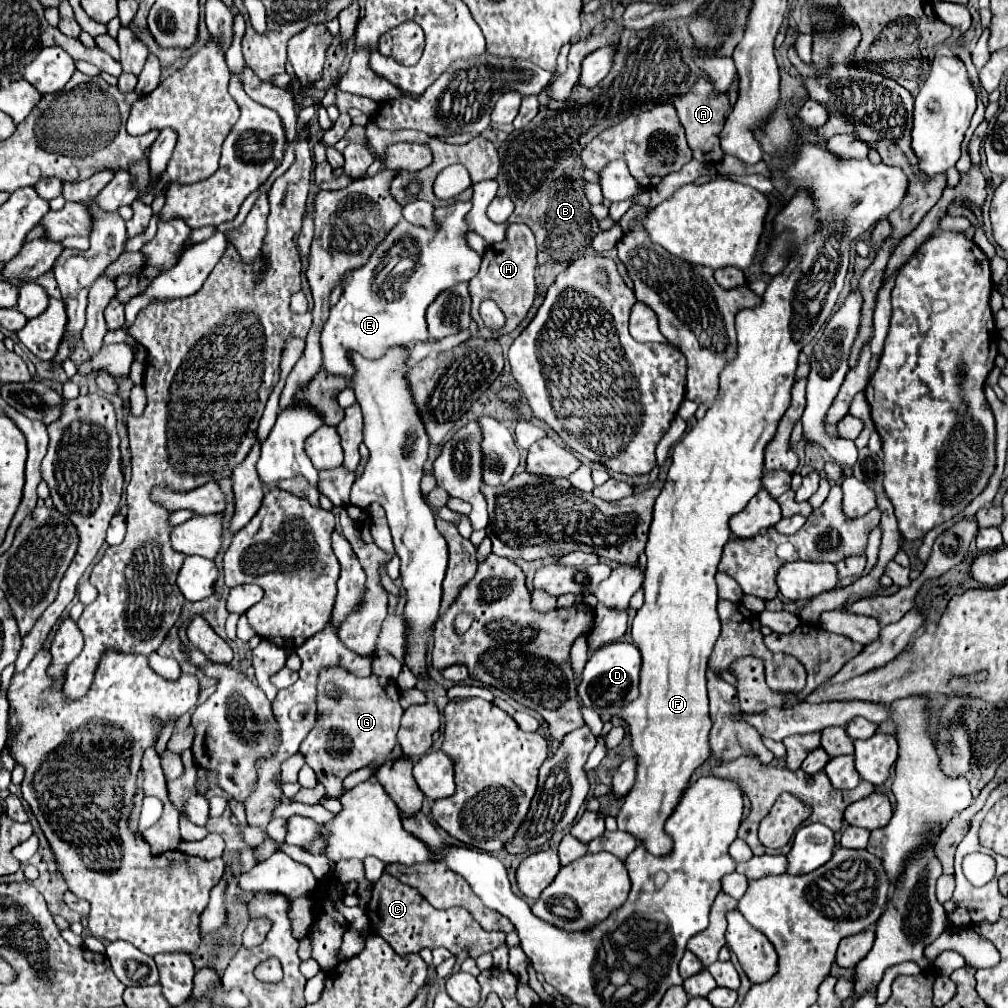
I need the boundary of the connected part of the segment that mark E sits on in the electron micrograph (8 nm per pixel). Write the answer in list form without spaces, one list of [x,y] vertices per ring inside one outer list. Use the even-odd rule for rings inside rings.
[[[456,202],[446,208],[438,208],[434,212],[436,218],[436,228],[426,230],[408,224],[406,220],[400,220],[396,228],[390,230],[390,234],[384,238],[384,242],[374,250],[372,258],[368,260],[366,266],[350,272],[344,278],[344,294],[338,300],[336,306],[330,310],[330,318],[324,324],[322,330],[322,370],[326,374],[334,376],[344,376],[352,378],[356,368],[352,368],[352,352],[360,352],[368,360],[378,360],[384,356],[386,350],[394,346],[404,346],[404,344],[414,344],[414,342],[426,342],[428,340],[428,330],[426,330],[426,318],[424,312],[432,304],[432,300],[448,290],[450,286],[470,280],[476,276],[480,268],[480,254],[474,252],[466,240],[464,234],[470,230],[466,226],[466,214],[472,208],[470,202]],[[402,238],[412,238],[414,244],[418,246],[418,262],[408,276],[408,280],[402,284],[400,296],[394,300],[382,298],[378,292],[374,292],[374,280],[376,280],[376,270],[382,262],[382,258],[388,254],[388,250],[400,242]]]

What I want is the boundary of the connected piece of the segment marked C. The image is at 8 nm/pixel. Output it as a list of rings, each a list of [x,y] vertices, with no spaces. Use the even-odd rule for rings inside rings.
[[[382,874],[380,880],[372,886],[372,898],[368,902],[366,914],[370,918],[372,930],[384,936],[384,940],[388,940],[388,944],[400,956],[418,952],[422,948],[444,946],[454,956],[458,956],[462,950],[468,950],[470,958],[478,958],[480,954],[492,952],[502,946],[506,938],[504,932],[486,932],[484,928],[480,928],[480,924],[464,908],[436,910],[428,906],[414,888],[408,888],[406,884],[388,874]]]

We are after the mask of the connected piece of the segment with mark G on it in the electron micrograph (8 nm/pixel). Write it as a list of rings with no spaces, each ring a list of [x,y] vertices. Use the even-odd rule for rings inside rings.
[[[324,668],[318,677],[317,690],[318,722],[302,742],[300,752],[306,756],[308,766],[316,772],[318,780],[326,786],[326,796],[338,798],[342,796],[342,780],[350,772],[368,766],[374,760],[380,766],[390,758],[404,710],[398,702],[398,684],[380,676],[356,678],[342,668]],[[326,684],[336,684],[341,688],[338,700],[326,696]],[[338,736],[346,742],[346,748],[342,750],[330,746]]]

